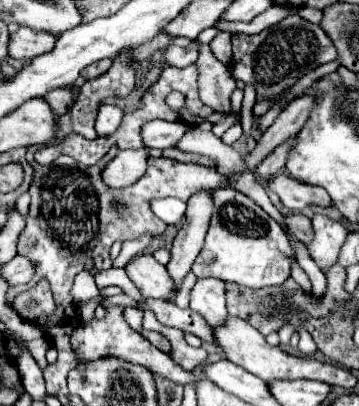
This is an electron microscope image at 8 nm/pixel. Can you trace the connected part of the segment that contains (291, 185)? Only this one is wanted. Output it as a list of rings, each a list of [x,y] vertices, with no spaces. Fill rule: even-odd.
[[[277,174],[273,180],[267,180],[265,188],[269,192],[275,192],[281,198],[283,206],[287,206],[289,210],[295,210],[295,212],[303,210],[305,206],[313,206],[313,204],[321,206],[321,208],[333,206],[333,200],[325,192],[325,188],[297,182],[295,178],[285,176],[285,174]]]

